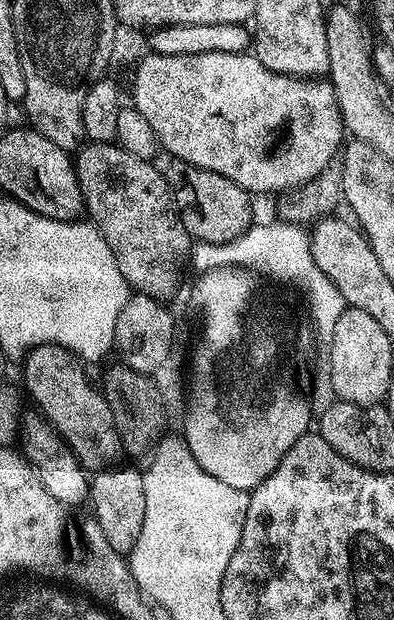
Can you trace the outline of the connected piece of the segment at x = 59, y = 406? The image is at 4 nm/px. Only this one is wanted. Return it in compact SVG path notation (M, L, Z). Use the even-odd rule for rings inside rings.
M59 345L34 346L26 356L31 360L31 387L26 393L80 465L86 471L96 472L114 461L121 450L114 414L104 393L89 380L80 358Z

